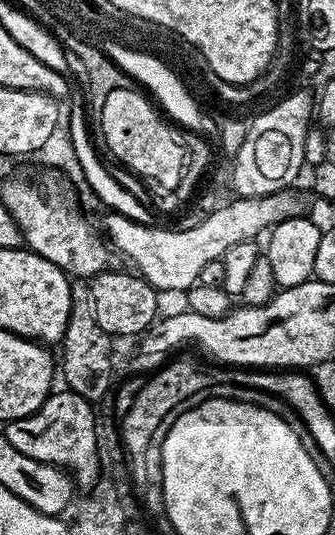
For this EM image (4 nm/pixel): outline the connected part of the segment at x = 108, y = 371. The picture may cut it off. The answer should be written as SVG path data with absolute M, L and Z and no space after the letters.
M81 282L74 283L71 287L71 314L64 341L60 345L61 356L59 352L59 370L66 375L68 391L79 394L90 402L96 402L103 394L111 391L115 380L111 366L111 340L112 336L106 334L99 322L95 322L88 287Z

